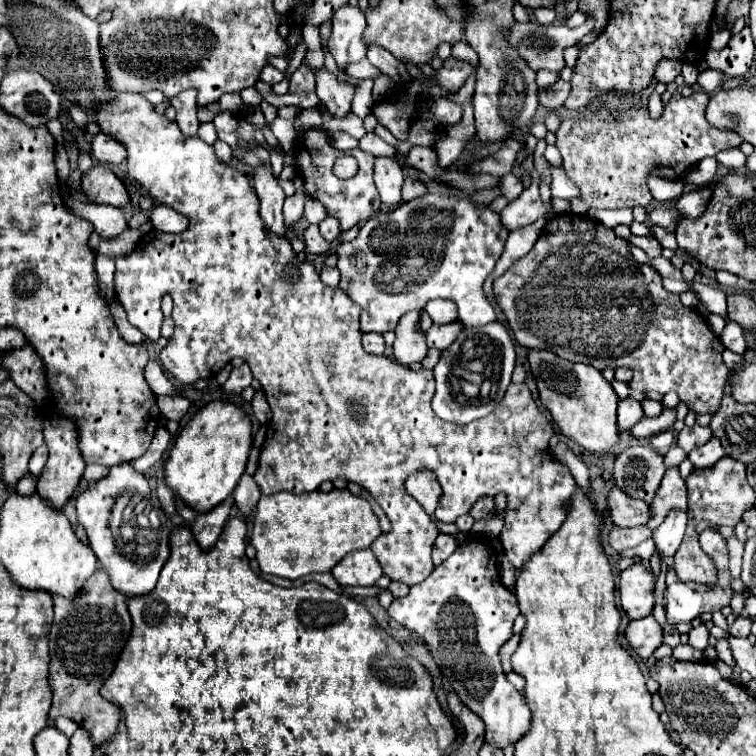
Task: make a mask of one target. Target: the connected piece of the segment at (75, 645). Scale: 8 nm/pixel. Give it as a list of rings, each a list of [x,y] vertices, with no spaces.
[[[99,568],[73,598],[53,596],[53,602],[55,618],[49,634],[49,686],[53,690],[53,704],[49,718],[67,716],[75,720],[79,726],[91,732],[93,744],[101,746],[115,736],[121,720],[119,708],[105,700],[99,690],[113,672],[117,656],[131,634],[127,598],[111,586],[107,570]]]

